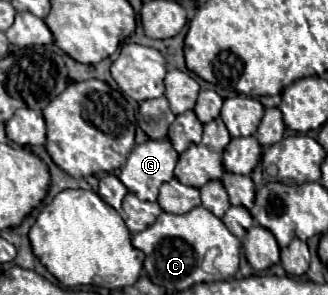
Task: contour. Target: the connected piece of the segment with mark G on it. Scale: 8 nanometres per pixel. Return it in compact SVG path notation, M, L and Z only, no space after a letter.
M146 140L134 146L120 172L122 184L140 200L156 202L158 188L174 178L178 152L170 140Z

